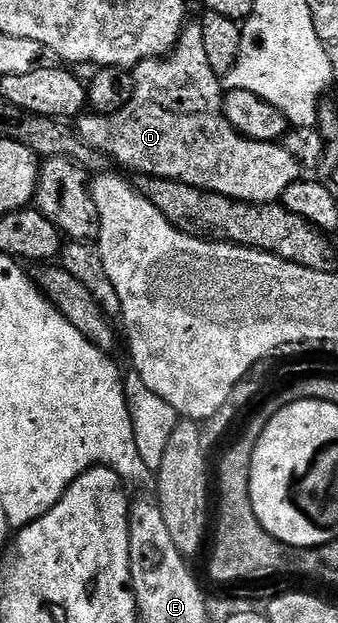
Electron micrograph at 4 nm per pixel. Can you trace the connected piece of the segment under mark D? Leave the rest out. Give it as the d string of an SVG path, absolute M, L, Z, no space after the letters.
M188 21L176 46L167 55L144 59L138 64L134 97L130 97L130 105L126 105L126 109L118 109L118 113L109 115L85 113L75 120L74 127L84 142L108 156L113 164L129 167L132 173L182 181L243 203L283 200L286 189L302 178L301 163L279 142L263 143L238 133L224 116L225 94L221 76L210 69L210 56L202 42L202 25L199 21Z

